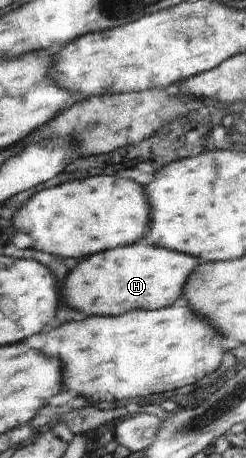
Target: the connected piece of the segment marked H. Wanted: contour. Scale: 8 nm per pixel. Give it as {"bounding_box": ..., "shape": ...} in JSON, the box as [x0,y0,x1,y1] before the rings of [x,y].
{"bounding_box":[64,242,200,316],"shape":[[[139,242],[83,259],[66,276],[64,300],[68,309],[88,316],[119,316],[136,309],[168,307],[180,301],[184,284],[200,263],[197,257]]]}

